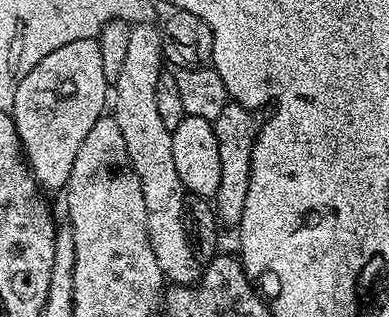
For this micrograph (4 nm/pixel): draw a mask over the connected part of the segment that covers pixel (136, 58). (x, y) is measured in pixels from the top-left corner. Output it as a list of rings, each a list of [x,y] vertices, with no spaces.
[[[149,22],[132,25],[123,70],[111,96],[111,114],[119,124],[127,144],[129,161],[140,179],[147,211],[147,234],[160,272],[170,283],[189,285],[197,283],[202,265],[195,260],[192,244],[183,226],[182,202],[185,191],[176,173],[175,158],[172,157],[172,131],[163,125],[159,110],[156,109],[155,86],[162,71],[162,29]]]

